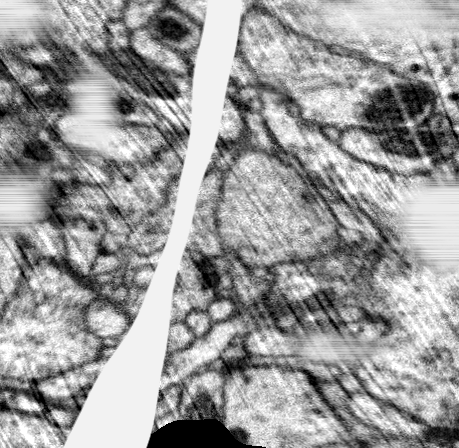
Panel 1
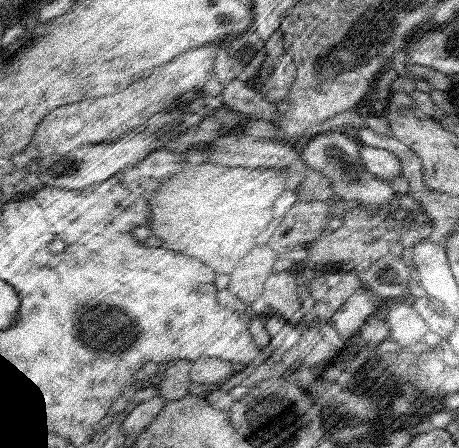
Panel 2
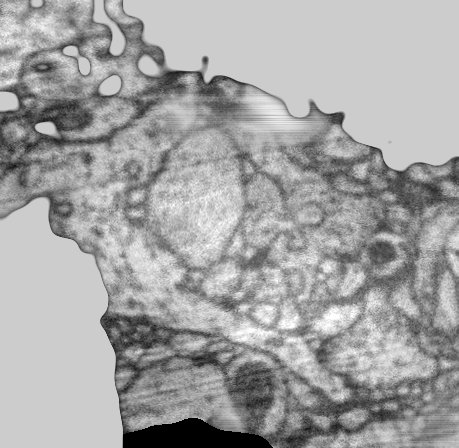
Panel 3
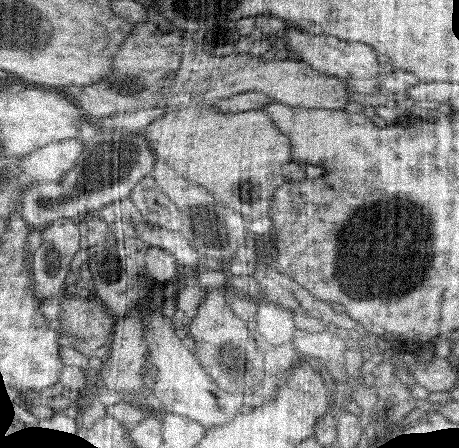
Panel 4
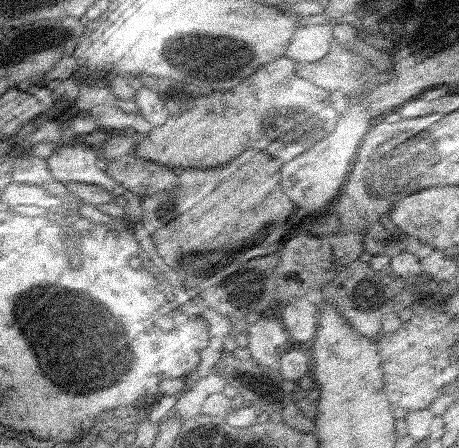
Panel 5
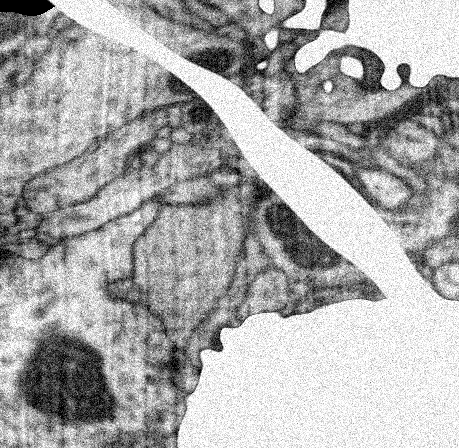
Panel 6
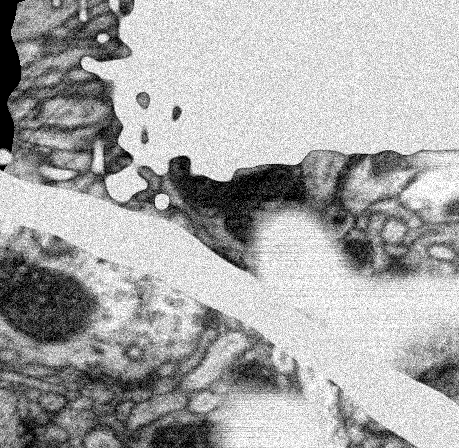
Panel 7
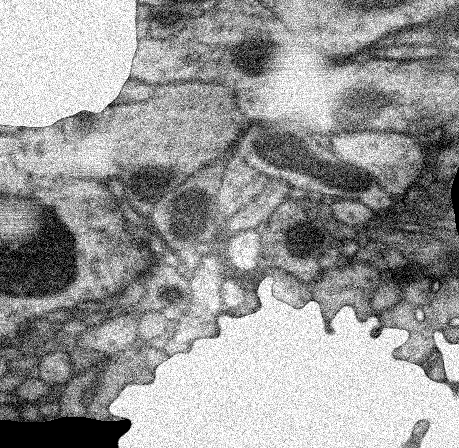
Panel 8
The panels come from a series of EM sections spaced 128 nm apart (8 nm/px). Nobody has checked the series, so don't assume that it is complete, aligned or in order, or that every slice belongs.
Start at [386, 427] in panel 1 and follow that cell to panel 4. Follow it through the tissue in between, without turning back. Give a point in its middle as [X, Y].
[330, 350]

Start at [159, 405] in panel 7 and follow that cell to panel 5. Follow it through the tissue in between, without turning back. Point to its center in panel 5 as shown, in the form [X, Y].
[168, 431]

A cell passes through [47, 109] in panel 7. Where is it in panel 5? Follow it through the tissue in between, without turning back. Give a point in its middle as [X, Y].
[70, 164]

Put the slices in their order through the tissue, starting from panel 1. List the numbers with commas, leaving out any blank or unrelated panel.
1, 3, 2, 6, 4, 8, 5, 7

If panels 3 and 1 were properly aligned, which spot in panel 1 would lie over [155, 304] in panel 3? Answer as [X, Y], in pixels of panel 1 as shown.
[301, 303]

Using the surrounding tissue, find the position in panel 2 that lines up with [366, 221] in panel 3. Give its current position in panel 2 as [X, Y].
[379, 236]

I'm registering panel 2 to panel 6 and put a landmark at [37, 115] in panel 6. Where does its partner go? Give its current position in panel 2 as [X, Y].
[78, 50]

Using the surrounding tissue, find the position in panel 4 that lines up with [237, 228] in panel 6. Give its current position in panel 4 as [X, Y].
[171, 146]

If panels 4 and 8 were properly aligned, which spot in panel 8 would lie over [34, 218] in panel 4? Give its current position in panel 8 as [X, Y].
[377, 193]

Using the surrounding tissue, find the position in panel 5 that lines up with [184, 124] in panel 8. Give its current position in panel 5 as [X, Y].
[228, 211]

